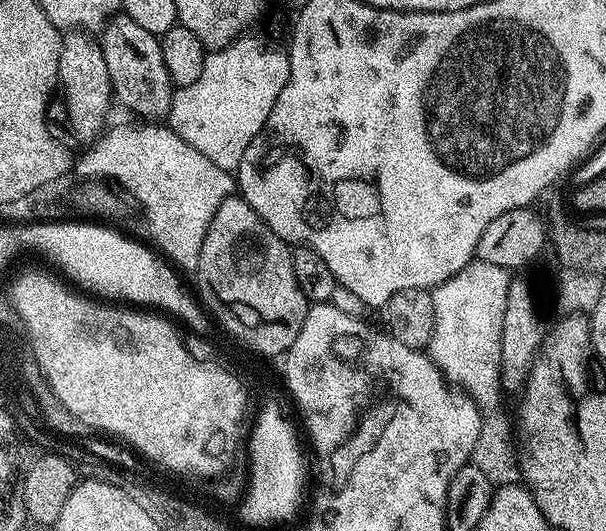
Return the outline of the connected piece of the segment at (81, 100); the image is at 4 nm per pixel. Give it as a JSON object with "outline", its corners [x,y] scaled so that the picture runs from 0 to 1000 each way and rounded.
{"outline":[[[114,58],[99,72],[96,111],[96,158],[101,162],[101,175],[104,168],[106,186],[111,188],[111,220],[117,226],[117,243],[137,269],[149,269],[172,249],[178,234],[177,211],[183,198],[186,200],[180,126],[173,126],[172,100],[149,64]]]}

